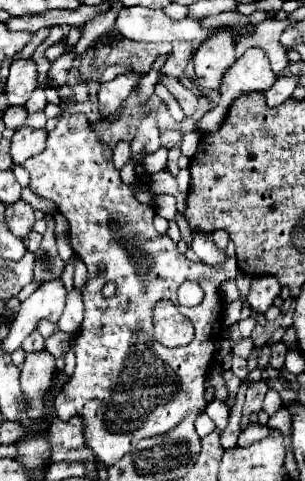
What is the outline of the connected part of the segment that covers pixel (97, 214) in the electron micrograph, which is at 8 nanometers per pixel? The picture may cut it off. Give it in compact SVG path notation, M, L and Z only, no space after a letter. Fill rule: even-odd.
M84 113L62 115L58 125L48 133L46 149L24 163L30 173L30 189L50 199L58 205L58 211L68 219L70 225L70 243L74 253L88 267L88 285L82 293L84 299L84 321L76 339L76 369L68 379L62 393L56 397L56 413L62 421L72 415L84 417L84 437L86 445L94 451L96 459L104 465L114 465L114 461L122 459L134 445L142 439L156 437L174 429L186 415L200 413L206 407L204 385L214 365L214 353L220 341L220 325L222 325L222 301L220 301L220 283L226 279L234 279L238 273L238 265L234 257L226 259L222 269L206 269L206 265L192 263L182 255L176 243L168 235L160 235L154 229L154 205L144 205L136 199L140 189L148 189L148 183L134 179L132 183L124 183L120 179L120 171L112 163L112 149L98 137L94 125L86 119ZM138 247L138 263L132 257L132 251ZM106 281L116 283L116 295L104 299L102 287ZM184 281L196 281L204 289L204 301L196 307L184 307L176 299L176 289ZM168 299L172 301L182 315L186 315L194 323L194 341L186 345L186 349L166 349L154 341L152 325L150 325L150 305L154 301Z

